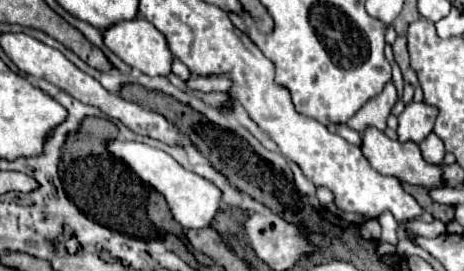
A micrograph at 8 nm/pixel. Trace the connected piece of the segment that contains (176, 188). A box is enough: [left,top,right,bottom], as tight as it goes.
[107,141,221,229]

